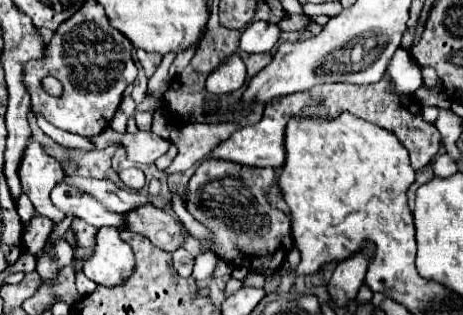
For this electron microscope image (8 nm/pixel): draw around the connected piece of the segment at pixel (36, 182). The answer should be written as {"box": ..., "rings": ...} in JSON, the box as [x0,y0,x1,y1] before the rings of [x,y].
{"box":[19,141,65,225],"rings":[[[29,141],[21,167],[19,167],[19,179],[23,185],[23,193],[29,195],[29,199],[35,205],[35,211],[43,217],[51,219],[55,225],[65,219],[65,213],[61,209],[55,209],[55,205],[49,199],[51,189],[55,183],[59,183],[65,177],[61,165],[43,153],[43,149]]]}

